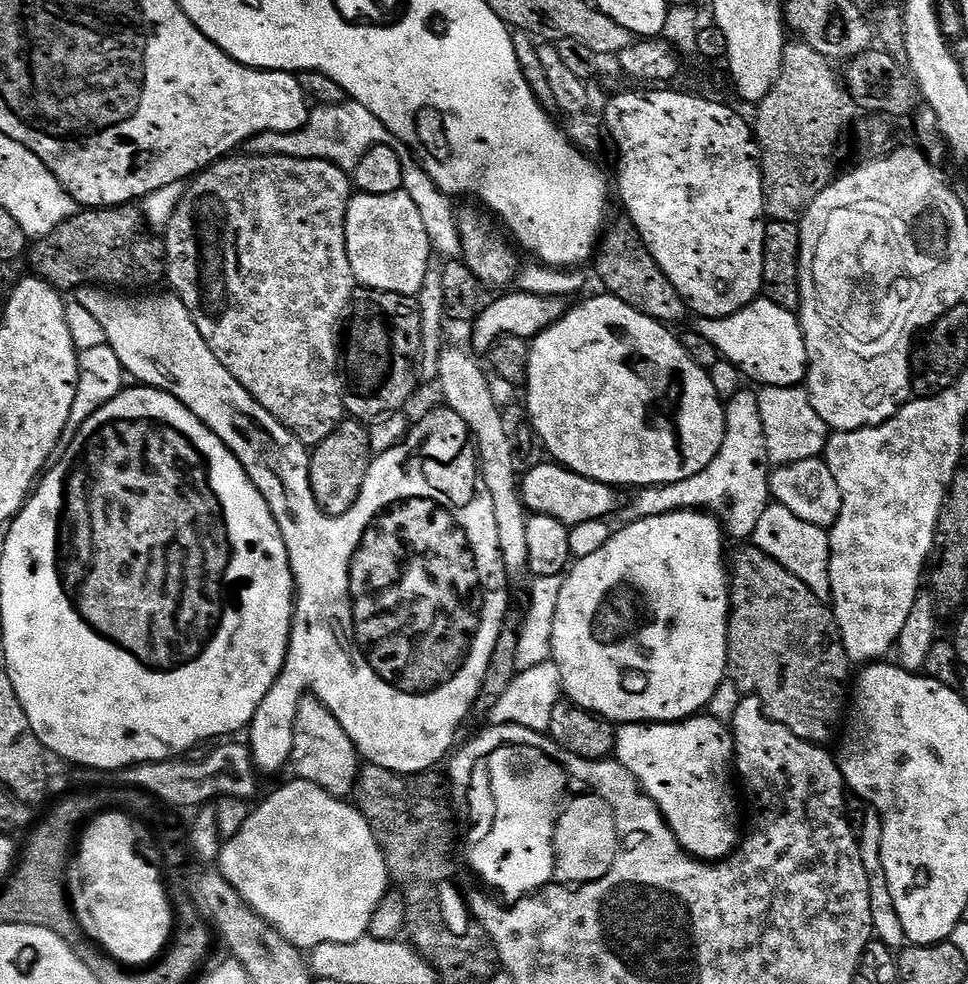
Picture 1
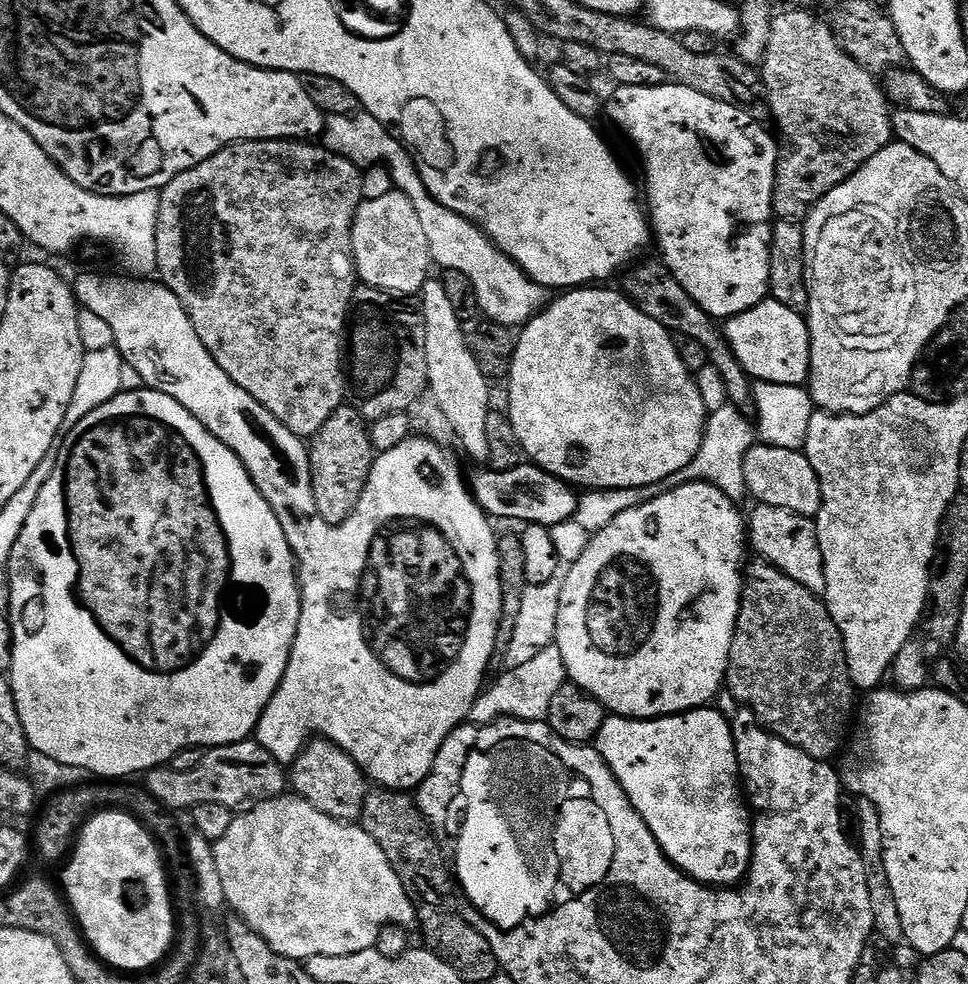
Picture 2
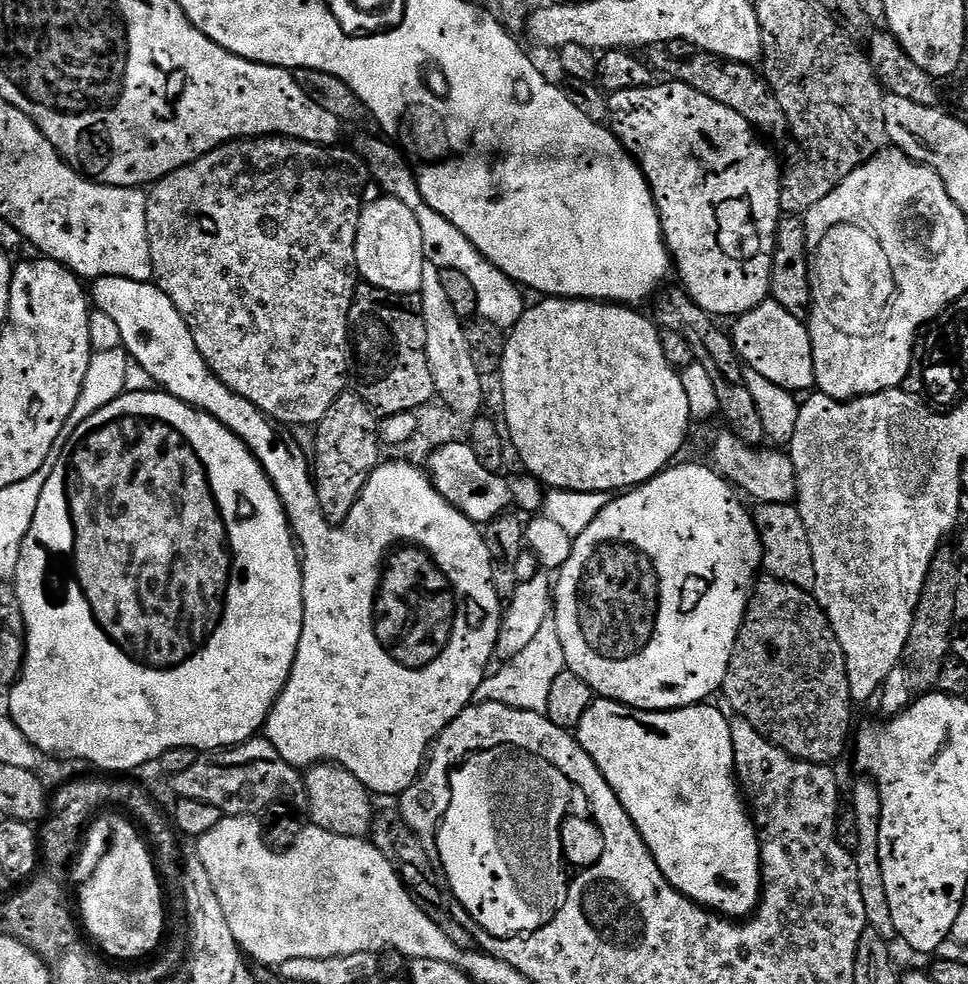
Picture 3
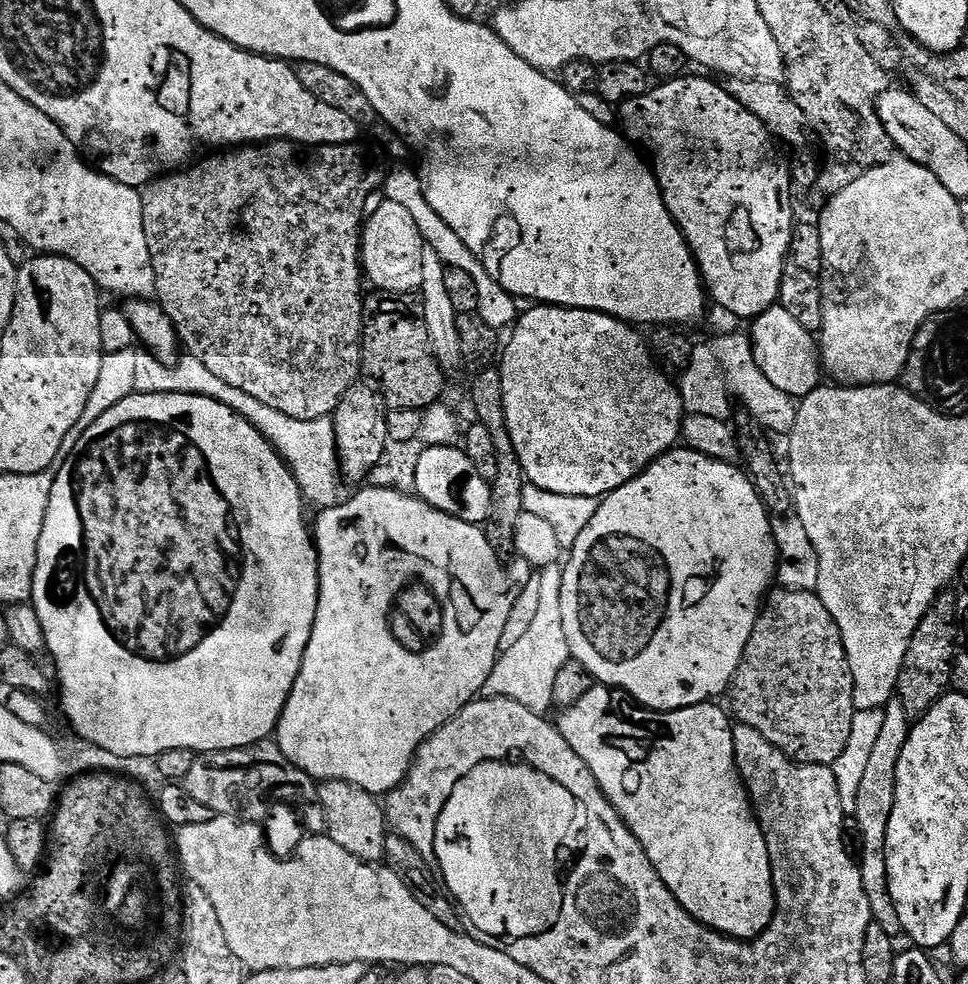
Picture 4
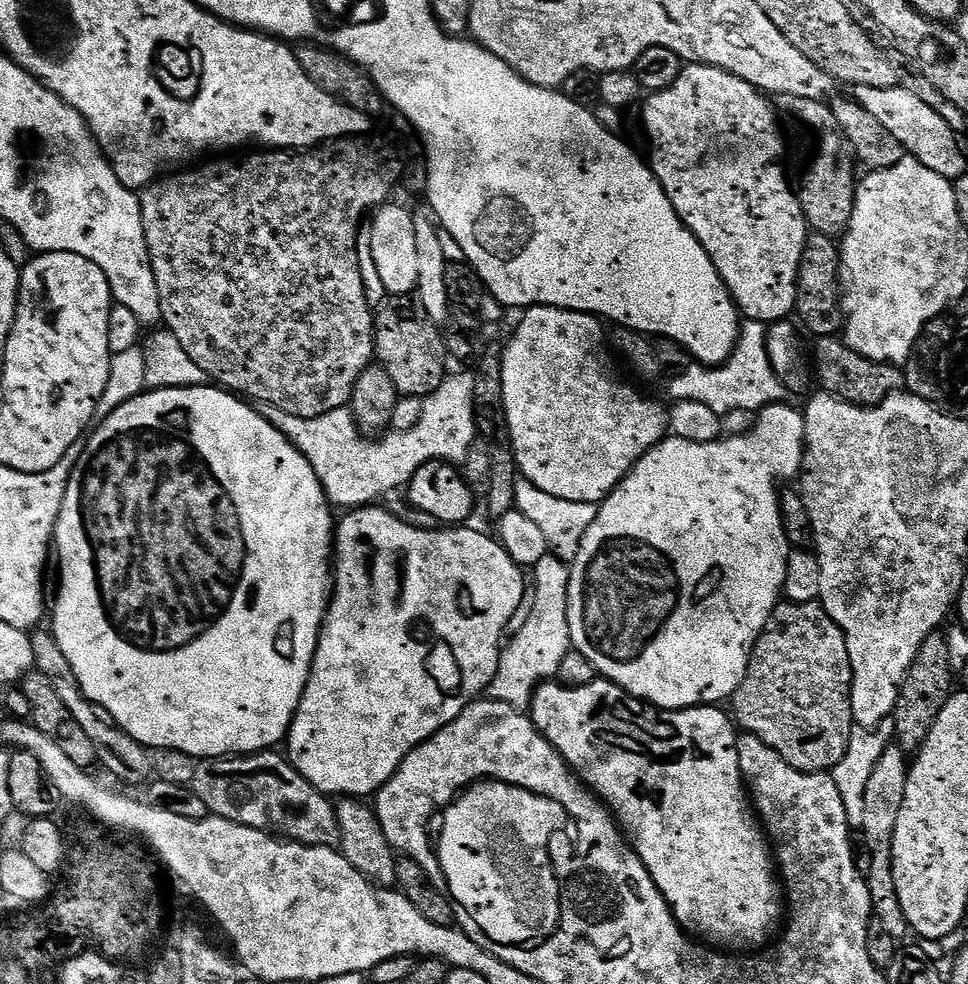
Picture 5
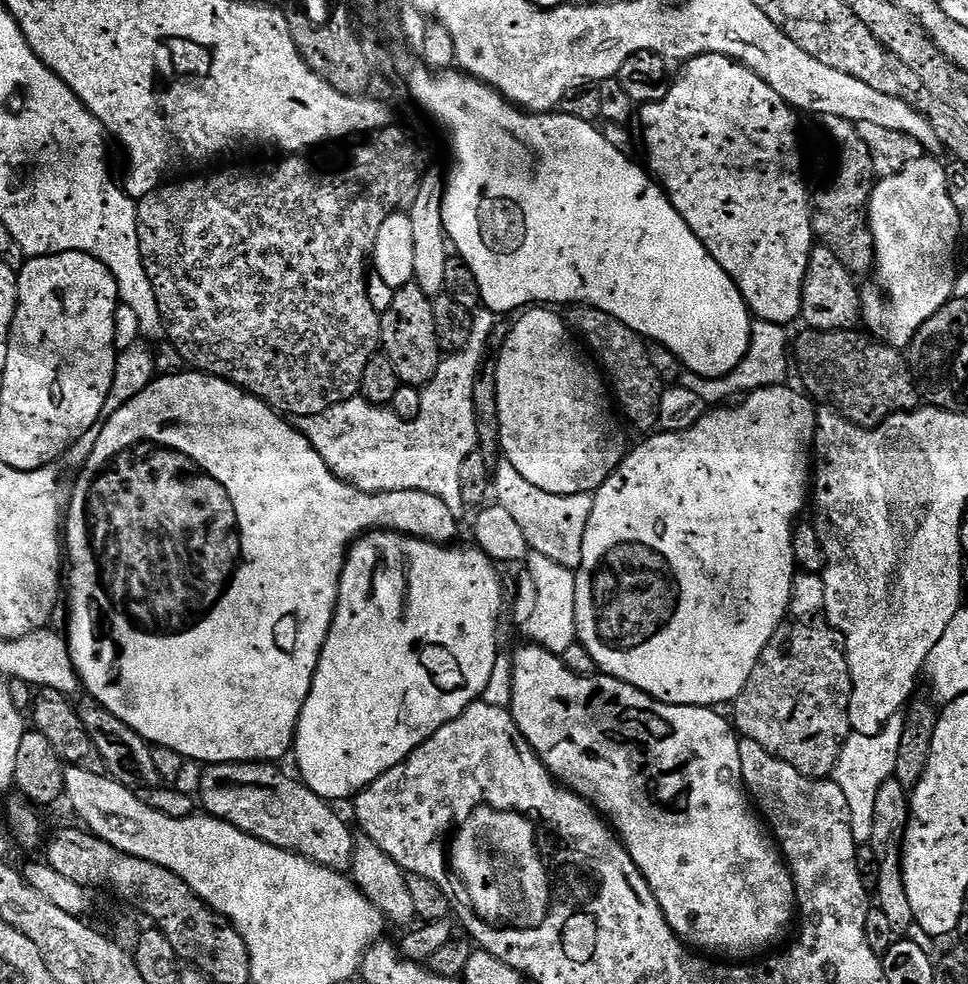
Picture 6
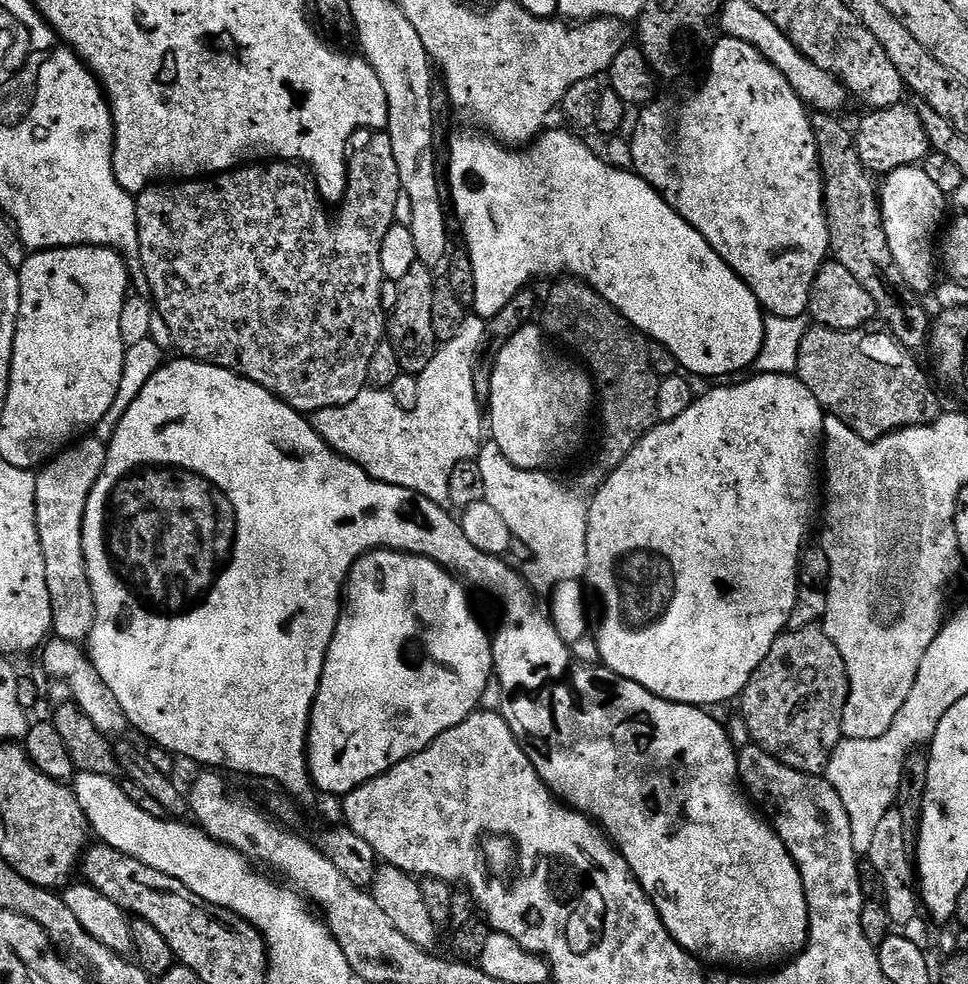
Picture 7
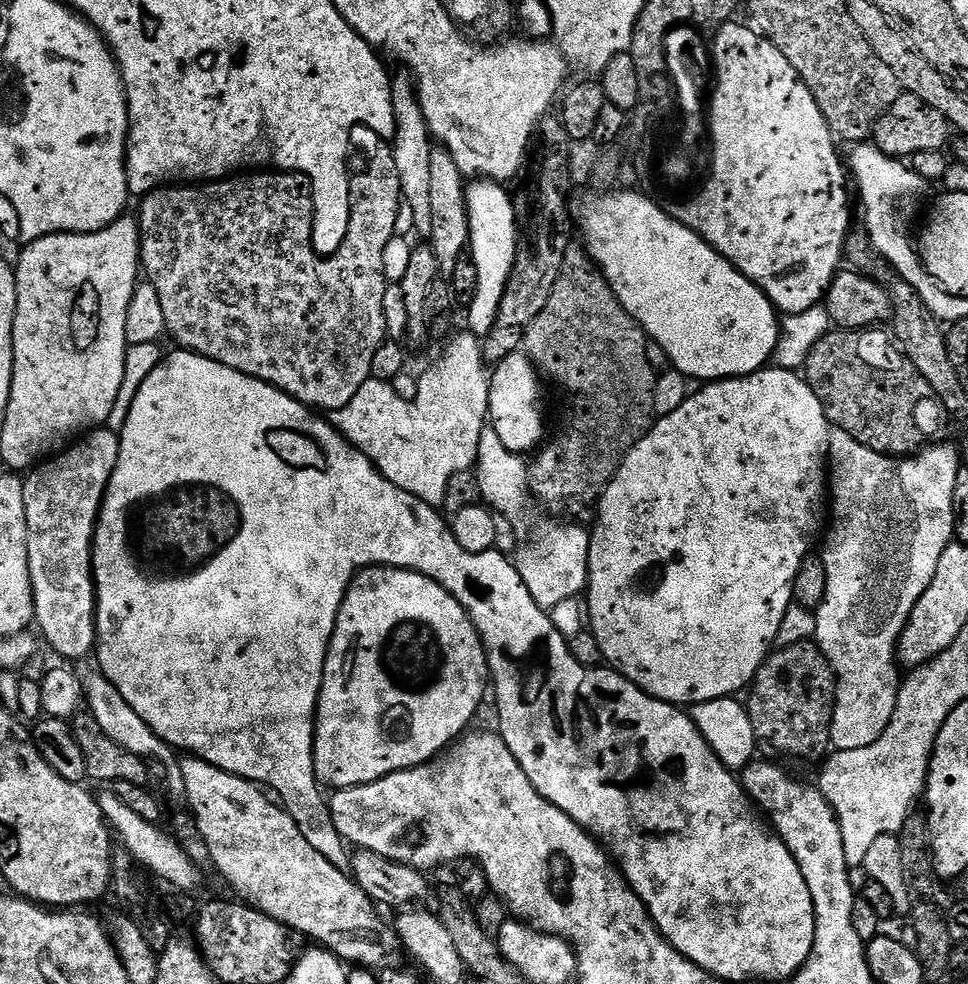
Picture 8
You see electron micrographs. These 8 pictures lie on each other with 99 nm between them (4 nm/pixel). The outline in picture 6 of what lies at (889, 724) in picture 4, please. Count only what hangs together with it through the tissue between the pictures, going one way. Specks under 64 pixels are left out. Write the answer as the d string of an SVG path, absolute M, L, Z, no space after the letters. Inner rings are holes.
M895 778L887 780L878 790L878 796L874 798L874 830L870 841L872 856L876 859L876 892L874 888L875 903L886 914L890 921L890 930L898 934L905 934L912 924L915 924L914 910L910 910L910 898L906 898L906 882L902 878L902 862L904 860L904 849L902 847L901 834L908 828L908 814L910 811L910 792L903 788Z

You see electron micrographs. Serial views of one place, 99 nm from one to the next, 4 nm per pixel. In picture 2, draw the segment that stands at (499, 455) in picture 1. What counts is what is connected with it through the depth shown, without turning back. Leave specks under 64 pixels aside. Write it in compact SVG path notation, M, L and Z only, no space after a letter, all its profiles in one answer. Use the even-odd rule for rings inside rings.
M429 279L422 289L422 307L426 322L426 366L430 396L436 399L442 415L456 431L462 447L472 460L487 461L490 456L490 438L486 434L486 420L492 396L488 393L490 381L482 374L470 340L464 337L465 325L454 314L454 306L439 279Z

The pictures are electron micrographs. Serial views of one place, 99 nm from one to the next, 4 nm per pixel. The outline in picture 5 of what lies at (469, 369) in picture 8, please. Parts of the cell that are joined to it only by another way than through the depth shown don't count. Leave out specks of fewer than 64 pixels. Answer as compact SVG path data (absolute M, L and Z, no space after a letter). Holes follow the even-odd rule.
M471 371L460 372L457 376L449 375L424 400L422 419L414 430L405 432L389 431L379 438L369 438L356 424L351 407L330 410L330 414L322 414L318 418L298 418L294 414L286 414L286 410L278 410L278 406L259 405L259 412L270 426L274 426L299 452L306 462L314 466L314 474L318 474L318 482L326 494L329 505L337 509L355 510L377 503L379 496L392 492L395 488L403 489L411 481L412 475L422 466L443 462L453 466L463 465L470 446L478 439L476 419L472 413L472 395L474 394L474 375Z

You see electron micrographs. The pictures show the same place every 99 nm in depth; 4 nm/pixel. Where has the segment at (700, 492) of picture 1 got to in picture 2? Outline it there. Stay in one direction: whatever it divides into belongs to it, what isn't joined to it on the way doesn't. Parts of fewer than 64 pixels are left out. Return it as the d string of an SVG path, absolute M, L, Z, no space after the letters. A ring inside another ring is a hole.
M721 403L721 408L713 407L708 417L708 425L704 428L702 446L696 457L678 474L659 484L648 484L644 488L605 488L603 490L588 490L583 493L582 503L577 507L574 519L578 526L583 526L589 534L595 534L610 526L618 514L626 514L626 510L634 510L670 490L683 484L692 484L696 480L703 480L705 484L713 484L722 494L737 502L745 499L748 487L744 463L746 454L758 442L758 428L744 413L739 412L733 404Z

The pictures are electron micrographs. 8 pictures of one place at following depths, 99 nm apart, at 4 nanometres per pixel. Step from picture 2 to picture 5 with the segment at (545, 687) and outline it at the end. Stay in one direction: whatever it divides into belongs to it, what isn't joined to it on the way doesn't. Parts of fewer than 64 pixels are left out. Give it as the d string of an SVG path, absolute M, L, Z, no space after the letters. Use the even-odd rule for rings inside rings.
M551 554L543 556L531 569L530 594L534 598L534 606L530 606L530 618L526 618L522 630L518 630L518 634L511 636L503 645L498 670L486 689L487 699L527 709L536 689L558 674L562 658L566 658L572 648L568 625L568 570L569 565L565 561Z

